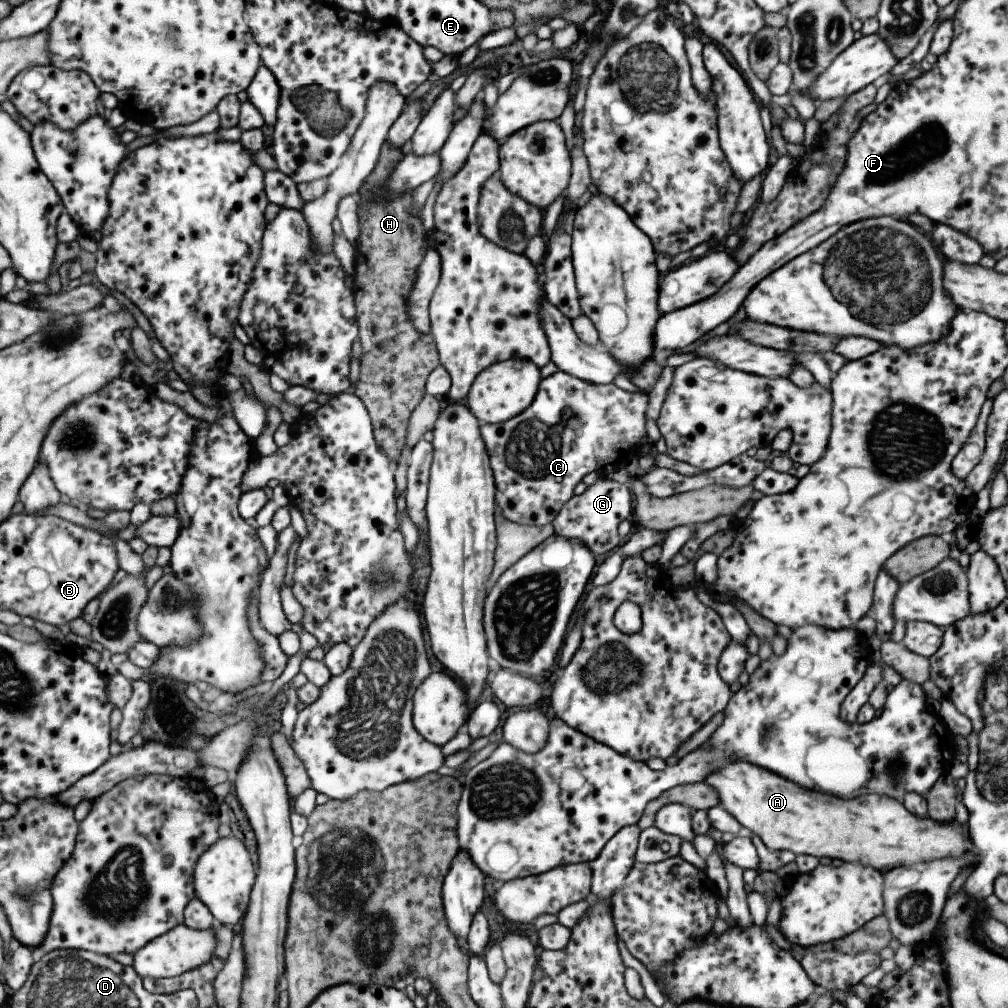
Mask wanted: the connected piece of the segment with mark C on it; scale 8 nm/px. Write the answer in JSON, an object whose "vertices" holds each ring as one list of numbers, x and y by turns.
{"vertices":[[558,370,550,376,540,381,536,396,532,404,524,409,518,416,511,418,503,423,486,423,481,425,481,435,487,448,490,464,495,478,496,492,495,502,500,512,513,523,521,525,530,525,533,527,541,527,553,522,560,509,568,502,568,499,574,495,574,487,589,472,597,472,600,476,607,476,610,472,616,472,620,468,624,468,630,458,638,456,638,444,640,439,647,434,645,412,648,406,649,395,646,393,631,393,620,389,616,384,608,383,605,385,594,385,576,378,571,374]]}

